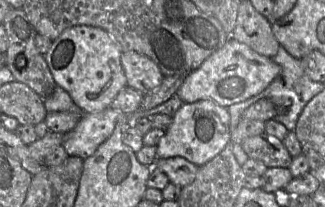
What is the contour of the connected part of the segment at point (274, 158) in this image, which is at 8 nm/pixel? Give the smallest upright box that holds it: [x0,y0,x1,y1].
[240,133,292,169]

